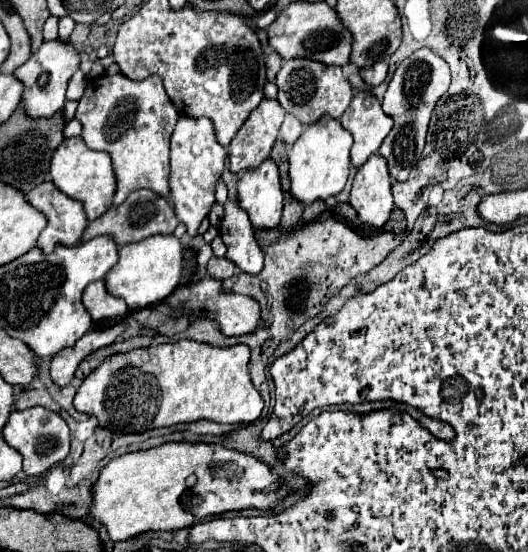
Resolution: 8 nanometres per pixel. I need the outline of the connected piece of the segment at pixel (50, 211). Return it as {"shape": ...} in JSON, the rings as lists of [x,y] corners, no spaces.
{"shape":[[[45,181],[27,193],[29,203],[35,205],[45,217],[47,227],[41,231],[37,245],[45,253],[53,251],[53,245],[73,247],[81,243],[85,225],[89,223],[83,203],[65,195],[61,189],[55,189],[51,181]]]}

